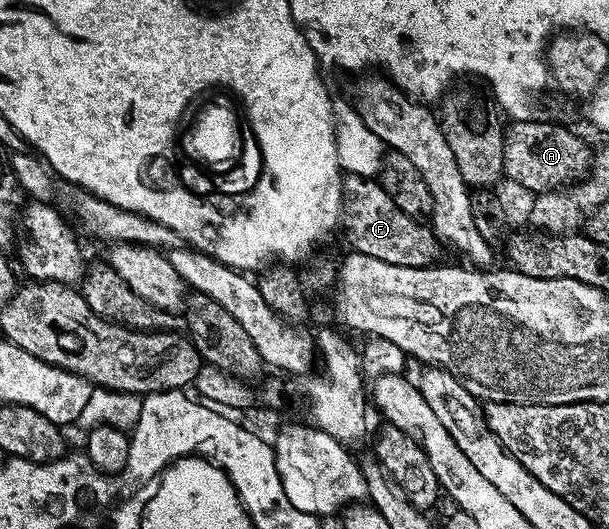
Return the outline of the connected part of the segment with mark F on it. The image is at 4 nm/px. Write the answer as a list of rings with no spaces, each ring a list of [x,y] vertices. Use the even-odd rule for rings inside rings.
[[[365,174],[346,175],[342,181],[342,222],[346,239],[360,255],[388,261],[388,265],[428,267],[435,262],[440,240],[425,222],[408,217],[404,209],[396,209],[396,201],[384,193],[381,182]]]

